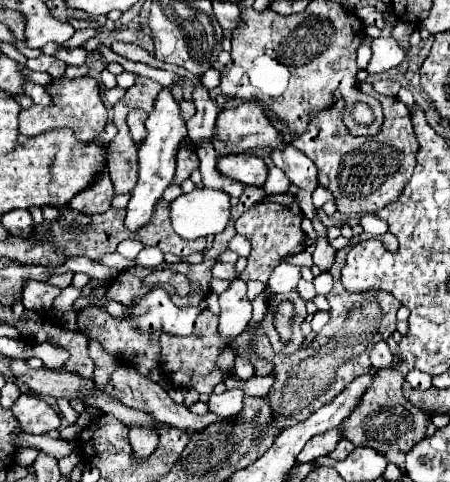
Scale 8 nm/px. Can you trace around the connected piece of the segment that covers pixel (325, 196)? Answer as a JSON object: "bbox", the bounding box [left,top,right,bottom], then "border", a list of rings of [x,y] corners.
{"bbox":[312,185,335,208],"border":[[[319,185],[313,192],[312,201],[316,208],[321,208],[326,202],[335,202],[335,198],[331,191]]]}

